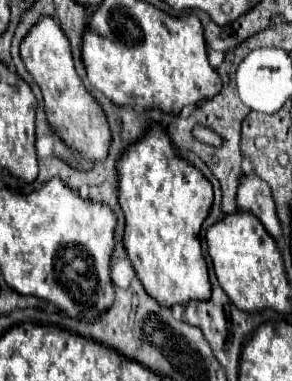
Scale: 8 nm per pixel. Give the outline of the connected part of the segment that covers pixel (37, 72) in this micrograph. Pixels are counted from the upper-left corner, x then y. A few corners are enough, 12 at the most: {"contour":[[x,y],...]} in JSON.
{"contour":[[42,16],[20,44],[46,116],[68,146],[106,158],[110,130],[70,42]]}

